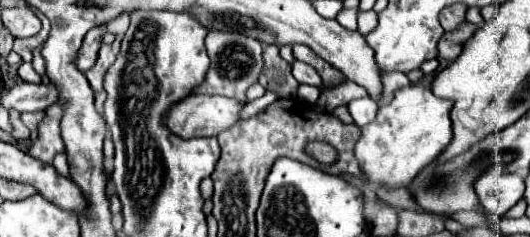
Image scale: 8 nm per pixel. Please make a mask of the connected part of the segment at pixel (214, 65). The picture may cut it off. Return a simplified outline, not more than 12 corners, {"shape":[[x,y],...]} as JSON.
{"shape":[[213,30],[211,68],[195,94],[245,102],[263,70],[261,44]]}

